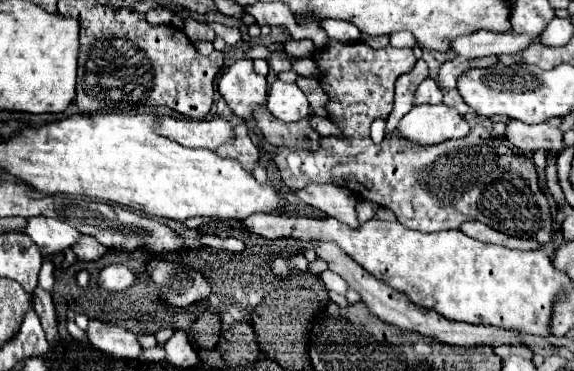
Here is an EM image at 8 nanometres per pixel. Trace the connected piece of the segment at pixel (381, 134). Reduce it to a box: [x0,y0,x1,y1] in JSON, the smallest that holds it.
[371,118,385,144]

